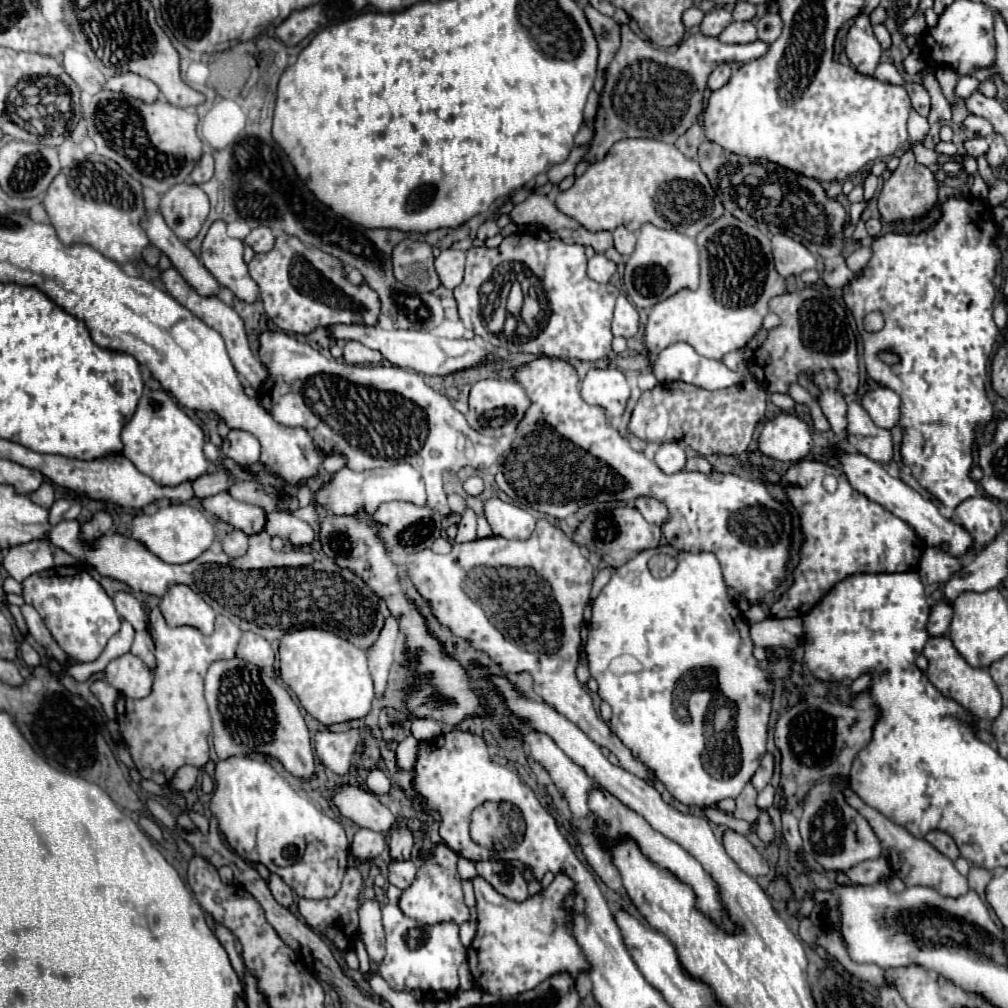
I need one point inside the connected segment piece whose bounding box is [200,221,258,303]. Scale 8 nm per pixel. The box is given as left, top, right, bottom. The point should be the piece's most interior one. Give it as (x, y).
(222, 255)

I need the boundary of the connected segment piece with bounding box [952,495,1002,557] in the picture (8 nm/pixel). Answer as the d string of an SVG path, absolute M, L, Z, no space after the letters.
M984 495L962 501L956 507L952 521L962 525L964 529L968 529L974 537L974 547L968 551L966 557L972 557L978 551L982 551L982 547L986 543L990 543L1002 527L1000 509L996 507L996 503L990 497L984 497Z

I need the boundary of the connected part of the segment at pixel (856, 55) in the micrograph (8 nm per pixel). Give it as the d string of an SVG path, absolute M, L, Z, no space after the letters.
M864 13L858 15L852 29L848 31L848 39L846 39L848 59L860 73L874 75L874 69L880 63L880 53L882 53L882 47L872 33L870 17Z

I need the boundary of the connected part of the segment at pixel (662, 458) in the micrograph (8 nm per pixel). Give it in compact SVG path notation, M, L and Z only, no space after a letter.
M668 441L668 443L660 445L654 461L664 473L676 473L676 471L684 469L686 451L682 449L682 445L678 441Z

